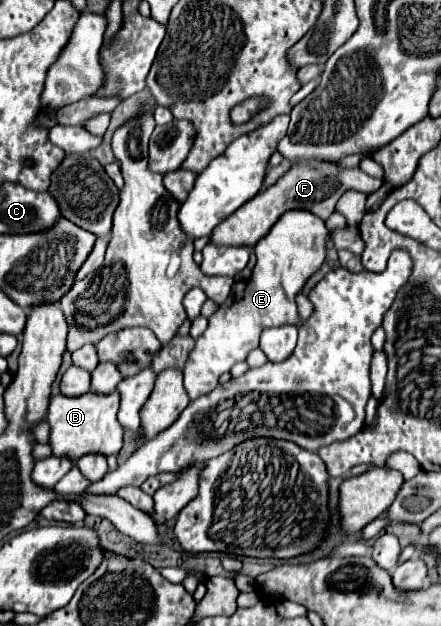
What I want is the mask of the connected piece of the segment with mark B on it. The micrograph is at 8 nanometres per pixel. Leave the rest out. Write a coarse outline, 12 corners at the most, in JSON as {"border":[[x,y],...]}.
{"border":[[119,391],[51,397],[53,455],[123,447]]}

